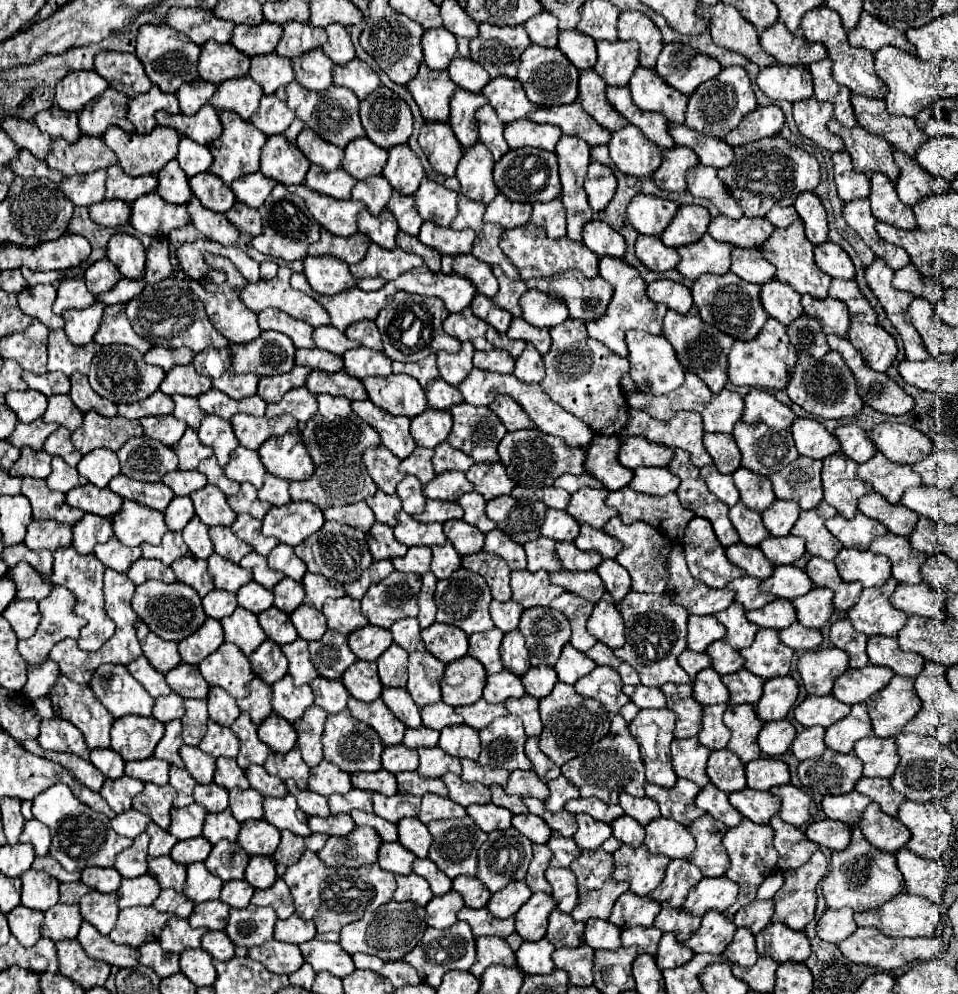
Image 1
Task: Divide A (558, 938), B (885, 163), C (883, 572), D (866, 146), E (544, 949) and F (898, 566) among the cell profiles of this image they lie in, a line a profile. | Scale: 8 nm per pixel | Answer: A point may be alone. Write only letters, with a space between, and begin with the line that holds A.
A
B D
C
E
F

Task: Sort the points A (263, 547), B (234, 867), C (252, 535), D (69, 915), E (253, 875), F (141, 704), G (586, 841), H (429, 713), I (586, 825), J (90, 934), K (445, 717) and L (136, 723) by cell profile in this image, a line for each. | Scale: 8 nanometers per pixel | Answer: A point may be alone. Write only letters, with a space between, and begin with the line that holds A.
A C
B
D
E
F
G I
H K
J
L

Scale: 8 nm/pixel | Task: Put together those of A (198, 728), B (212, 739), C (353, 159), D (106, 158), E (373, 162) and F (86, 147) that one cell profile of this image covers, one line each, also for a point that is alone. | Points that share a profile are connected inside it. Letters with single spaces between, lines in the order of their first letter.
A
B
C E
D F

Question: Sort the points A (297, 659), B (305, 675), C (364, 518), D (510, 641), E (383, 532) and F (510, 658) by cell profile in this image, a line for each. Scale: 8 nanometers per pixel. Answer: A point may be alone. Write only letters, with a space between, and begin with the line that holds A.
A B
C
D F
E

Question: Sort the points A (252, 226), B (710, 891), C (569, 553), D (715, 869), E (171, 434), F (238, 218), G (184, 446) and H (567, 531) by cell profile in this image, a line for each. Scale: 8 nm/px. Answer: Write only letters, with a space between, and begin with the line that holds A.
A F
B
C
D
E
G
H

